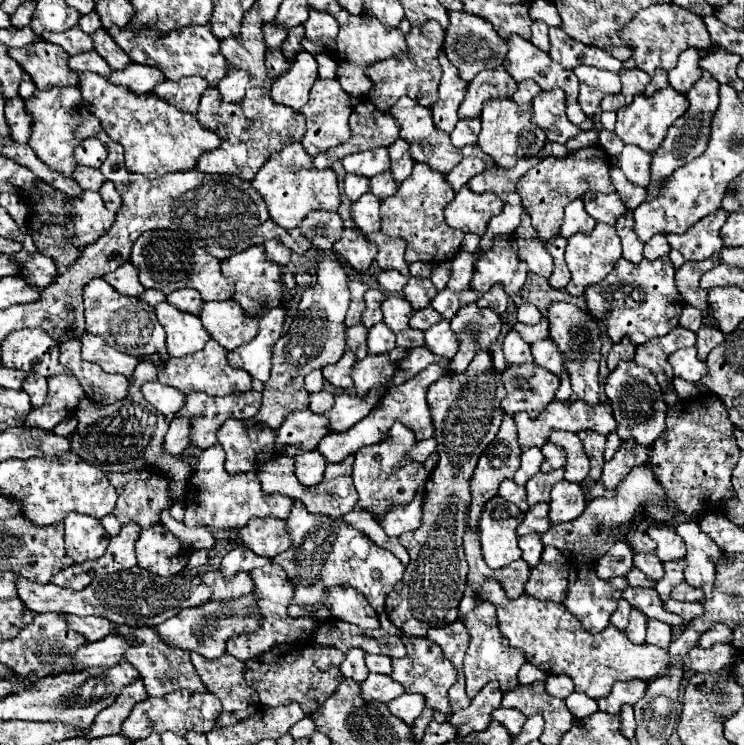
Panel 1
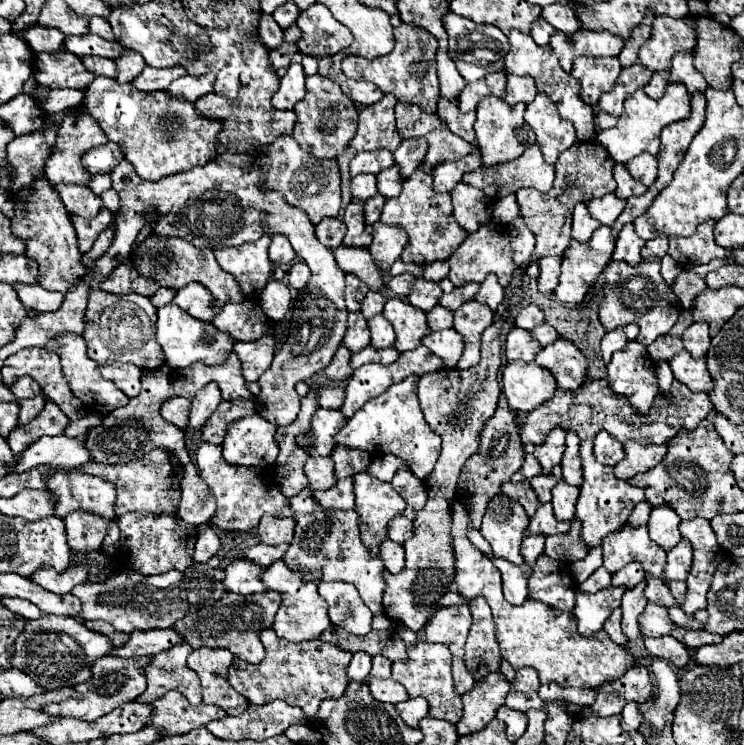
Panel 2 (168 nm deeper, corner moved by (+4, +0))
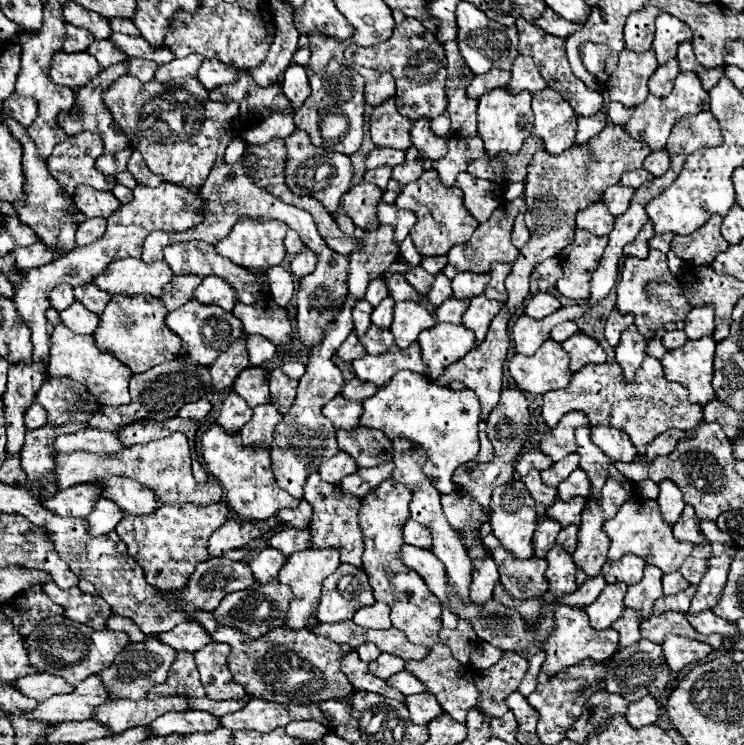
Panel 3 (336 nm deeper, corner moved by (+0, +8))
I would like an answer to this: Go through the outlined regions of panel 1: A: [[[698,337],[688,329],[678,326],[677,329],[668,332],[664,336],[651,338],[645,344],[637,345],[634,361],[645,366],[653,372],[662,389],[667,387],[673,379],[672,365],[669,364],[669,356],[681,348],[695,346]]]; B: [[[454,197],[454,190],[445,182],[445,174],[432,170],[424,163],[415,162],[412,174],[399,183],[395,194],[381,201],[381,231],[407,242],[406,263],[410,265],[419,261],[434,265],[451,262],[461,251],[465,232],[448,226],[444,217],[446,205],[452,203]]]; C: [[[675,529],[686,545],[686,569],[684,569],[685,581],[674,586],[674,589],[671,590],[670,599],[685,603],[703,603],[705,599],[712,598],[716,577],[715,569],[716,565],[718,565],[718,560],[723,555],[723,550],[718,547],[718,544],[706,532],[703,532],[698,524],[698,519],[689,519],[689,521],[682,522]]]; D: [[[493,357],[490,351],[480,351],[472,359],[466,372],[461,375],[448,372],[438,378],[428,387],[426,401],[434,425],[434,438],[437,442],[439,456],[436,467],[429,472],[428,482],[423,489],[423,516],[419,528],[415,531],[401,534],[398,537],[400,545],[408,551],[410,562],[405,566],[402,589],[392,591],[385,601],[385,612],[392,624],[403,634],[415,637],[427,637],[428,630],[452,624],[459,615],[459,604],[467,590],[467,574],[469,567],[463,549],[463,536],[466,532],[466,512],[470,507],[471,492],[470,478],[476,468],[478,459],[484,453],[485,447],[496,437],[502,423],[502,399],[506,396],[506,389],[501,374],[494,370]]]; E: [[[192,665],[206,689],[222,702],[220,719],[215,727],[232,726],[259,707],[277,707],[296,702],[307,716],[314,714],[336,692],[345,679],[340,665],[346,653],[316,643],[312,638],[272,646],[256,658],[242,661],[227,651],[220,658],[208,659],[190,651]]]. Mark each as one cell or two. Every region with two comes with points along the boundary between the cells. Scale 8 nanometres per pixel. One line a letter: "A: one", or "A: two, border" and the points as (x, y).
A: one
B: one
C: two, border (684, 581), (698, 588), (705, 598)
D: one
E: two, border (244, 661), (243, 679), (255, 691), (261, 706)

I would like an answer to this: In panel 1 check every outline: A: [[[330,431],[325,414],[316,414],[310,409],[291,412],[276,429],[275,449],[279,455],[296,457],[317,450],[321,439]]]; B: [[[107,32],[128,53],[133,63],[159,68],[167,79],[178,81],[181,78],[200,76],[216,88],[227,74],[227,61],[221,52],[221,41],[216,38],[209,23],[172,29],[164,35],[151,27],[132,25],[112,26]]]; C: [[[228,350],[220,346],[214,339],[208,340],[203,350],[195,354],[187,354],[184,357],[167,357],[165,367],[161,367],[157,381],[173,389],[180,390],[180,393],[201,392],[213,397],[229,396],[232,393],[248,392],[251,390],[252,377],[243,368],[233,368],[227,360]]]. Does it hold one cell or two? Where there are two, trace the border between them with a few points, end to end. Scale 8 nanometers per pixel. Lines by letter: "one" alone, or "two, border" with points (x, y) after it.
A: one
B: one
C: one

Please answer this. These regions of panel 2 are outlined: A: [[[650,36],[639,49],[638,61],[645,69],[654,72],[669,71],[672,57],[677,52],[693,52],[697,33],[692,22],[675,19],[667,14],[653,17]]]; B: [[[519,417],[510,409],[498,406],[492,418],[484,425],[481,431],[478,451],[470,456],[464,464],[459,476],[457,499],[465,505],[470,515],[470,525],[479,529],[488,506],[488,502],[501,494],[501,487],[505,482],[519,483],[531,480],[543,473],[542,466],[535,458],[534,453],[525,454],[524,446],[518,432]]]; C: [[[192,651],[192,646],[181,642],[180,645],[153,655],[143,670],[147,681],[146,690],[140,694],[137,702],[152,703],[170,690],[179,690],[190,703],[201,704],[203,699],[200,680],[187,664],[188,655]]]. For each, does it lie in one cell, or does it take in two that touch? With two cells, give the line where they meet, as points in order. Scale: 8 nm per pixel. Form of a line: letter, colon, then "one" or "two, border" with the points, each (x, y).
A: one
B: two, border (525, 454), (521, 465), (511, 476), (511, 480)
C: one

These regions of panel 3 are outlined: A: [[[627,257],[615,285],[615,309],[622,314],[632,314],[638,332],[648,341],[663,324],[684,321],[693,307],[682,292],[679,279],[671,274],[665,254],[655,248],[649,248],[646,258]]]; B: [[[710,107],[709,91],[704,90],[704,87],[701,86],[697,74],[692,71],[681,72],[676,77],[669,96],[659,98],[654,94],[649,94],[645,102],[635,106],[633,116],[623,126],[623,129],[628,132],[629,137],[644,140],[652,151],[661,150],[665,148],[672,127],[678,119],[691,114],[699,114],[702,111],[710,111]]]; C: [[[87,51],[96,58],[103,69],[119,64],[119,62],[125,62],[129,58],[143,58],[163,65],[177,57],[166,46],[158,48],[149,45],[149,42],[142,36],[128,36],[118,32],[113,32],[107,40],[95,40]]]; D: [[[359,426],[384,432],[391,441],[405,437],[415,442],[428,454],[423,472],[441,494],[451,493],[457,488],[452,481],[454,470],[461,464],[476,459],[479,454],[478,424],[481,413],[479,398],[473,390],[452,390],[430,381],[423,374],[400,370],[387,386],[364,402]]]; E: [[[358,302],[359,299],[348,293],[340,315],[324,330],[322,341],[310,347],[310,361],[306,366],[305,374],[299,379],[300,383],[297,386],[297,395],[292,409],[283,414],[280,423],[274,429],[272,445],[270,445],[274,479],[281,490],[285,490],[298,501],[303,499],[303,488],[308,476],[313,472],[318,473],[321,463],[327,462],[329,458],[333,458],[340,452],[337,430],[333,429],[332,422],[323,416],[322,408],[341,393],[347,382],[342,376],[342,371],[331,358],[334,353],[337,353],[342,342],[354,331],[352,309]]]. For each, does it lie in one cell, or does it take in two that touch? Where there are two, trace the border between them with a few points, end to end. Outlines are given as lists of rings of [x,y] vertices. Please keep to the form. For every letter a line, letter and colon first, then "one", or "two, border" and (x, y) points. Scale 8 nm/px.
A: one
B: one
C: two, border (108, 40), (119, 49), (129, 57)
D: one
E: one

